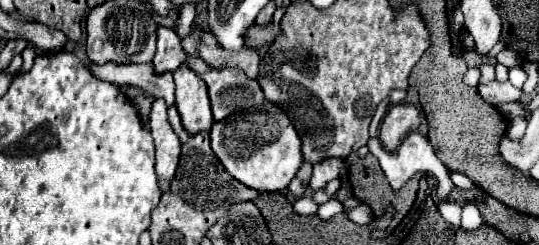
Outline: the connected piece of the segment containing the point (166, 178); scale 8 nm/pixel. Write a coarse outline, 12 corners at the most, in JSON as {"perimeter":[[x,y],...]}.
{"perimeter":[[155,99],[149,113],[157,149],[157,181],[169,191],[181,141],[167,119],[167,105]]}

